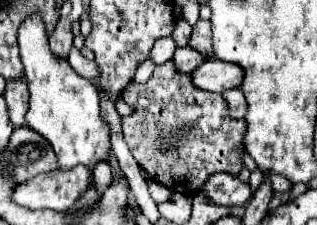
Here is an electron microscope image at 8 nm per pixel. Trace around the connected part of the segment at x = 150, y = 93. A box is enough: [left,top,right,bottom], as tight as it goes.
[121,61,247,195]

